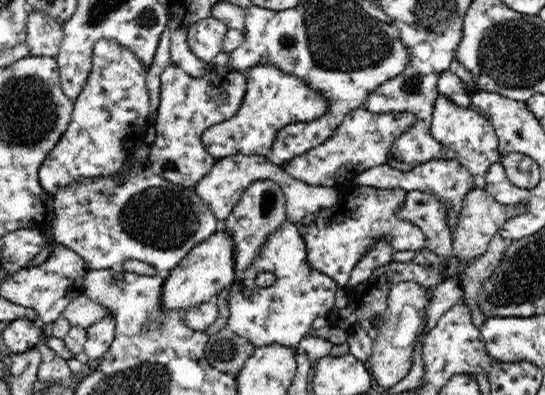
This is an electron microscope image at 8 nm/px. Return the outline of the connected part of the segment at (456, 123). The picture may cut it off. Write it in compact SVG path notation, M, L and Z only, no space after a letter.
M439 93L434 102L433 120L431 120L431 134L437 142L455 151L456 159L473 175L474 186L485 189L486 175L498 167L500 154L499 141L494 127L481 113L473 112L469 108L462 108Z

